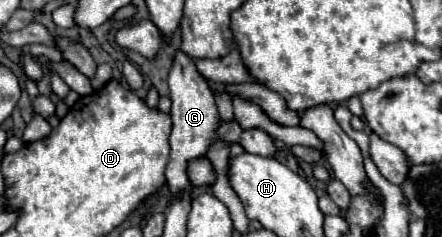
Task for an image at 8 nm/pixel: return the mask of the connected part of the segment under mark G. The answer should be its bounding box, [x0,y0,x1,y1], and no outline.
[166,51,218,193]

